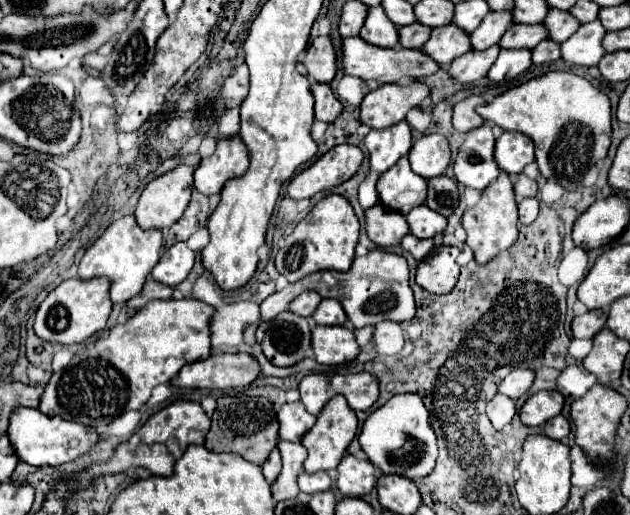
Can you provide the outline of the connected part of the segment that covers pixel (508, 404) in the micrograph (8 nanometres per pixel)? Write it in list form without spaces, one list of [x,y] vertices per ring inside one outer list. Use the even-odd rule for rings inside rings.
[[[496,395],[488,407],[486,407],[486,413],[488,413],[488,419],[492,421],[492,425],[496,429],[502,429],[504,425],[508,425],[516,413],[516,405],[510,397],[506,395]]]

